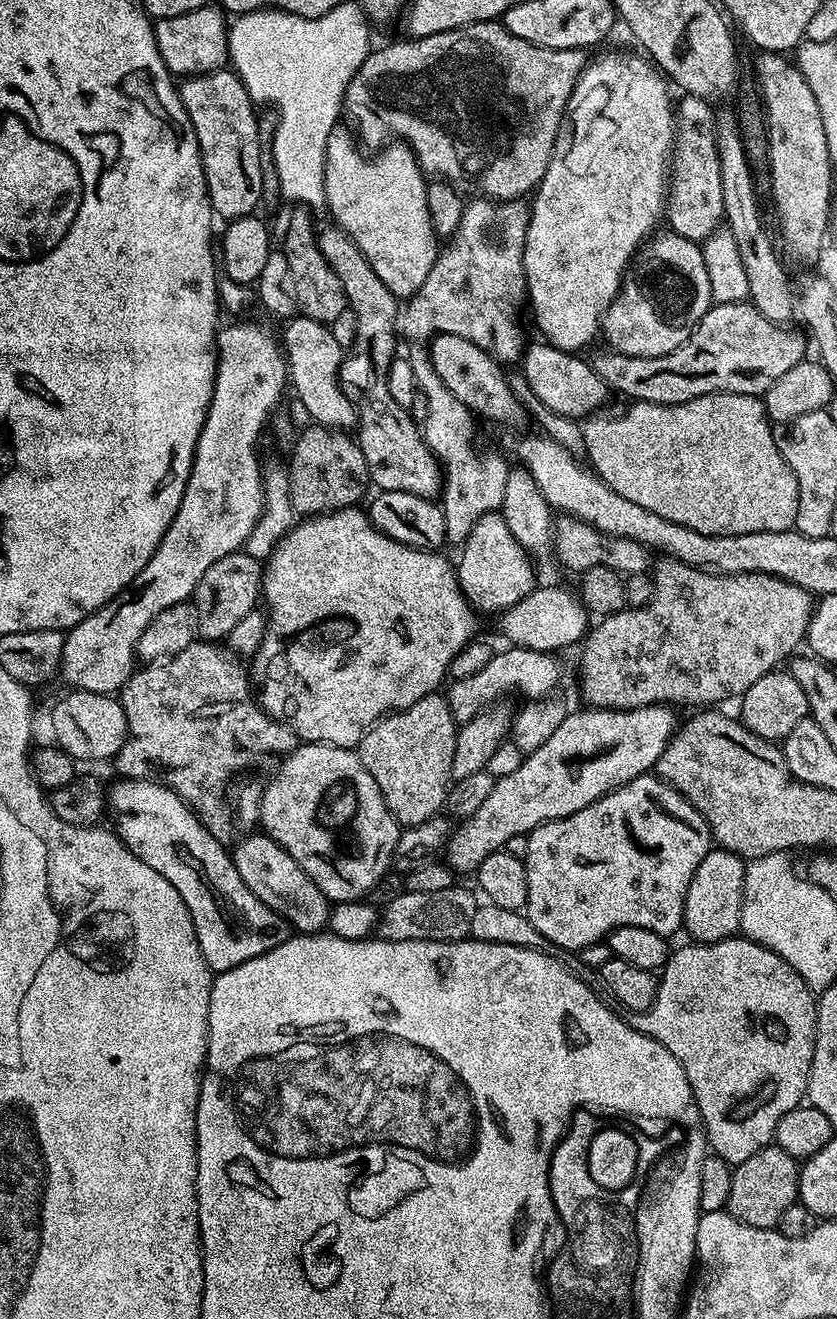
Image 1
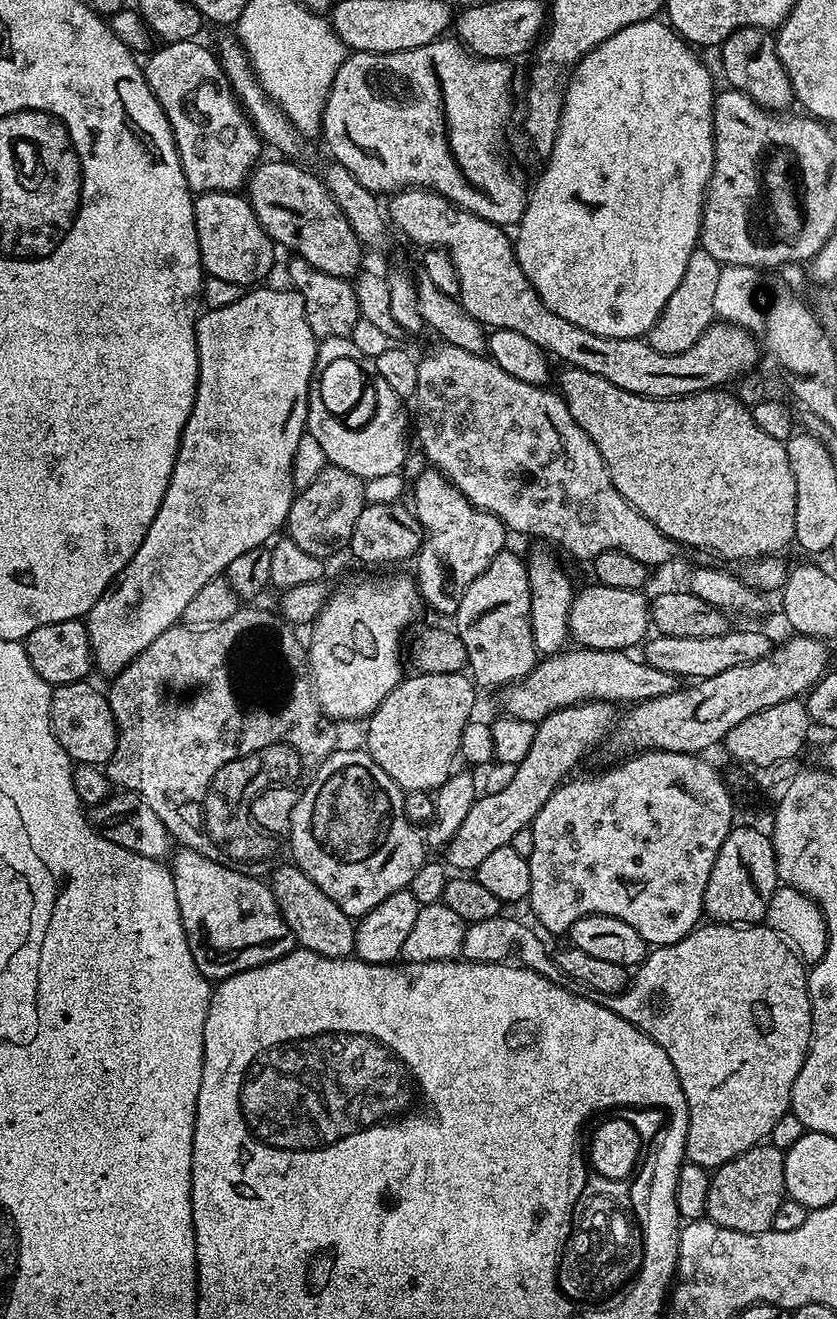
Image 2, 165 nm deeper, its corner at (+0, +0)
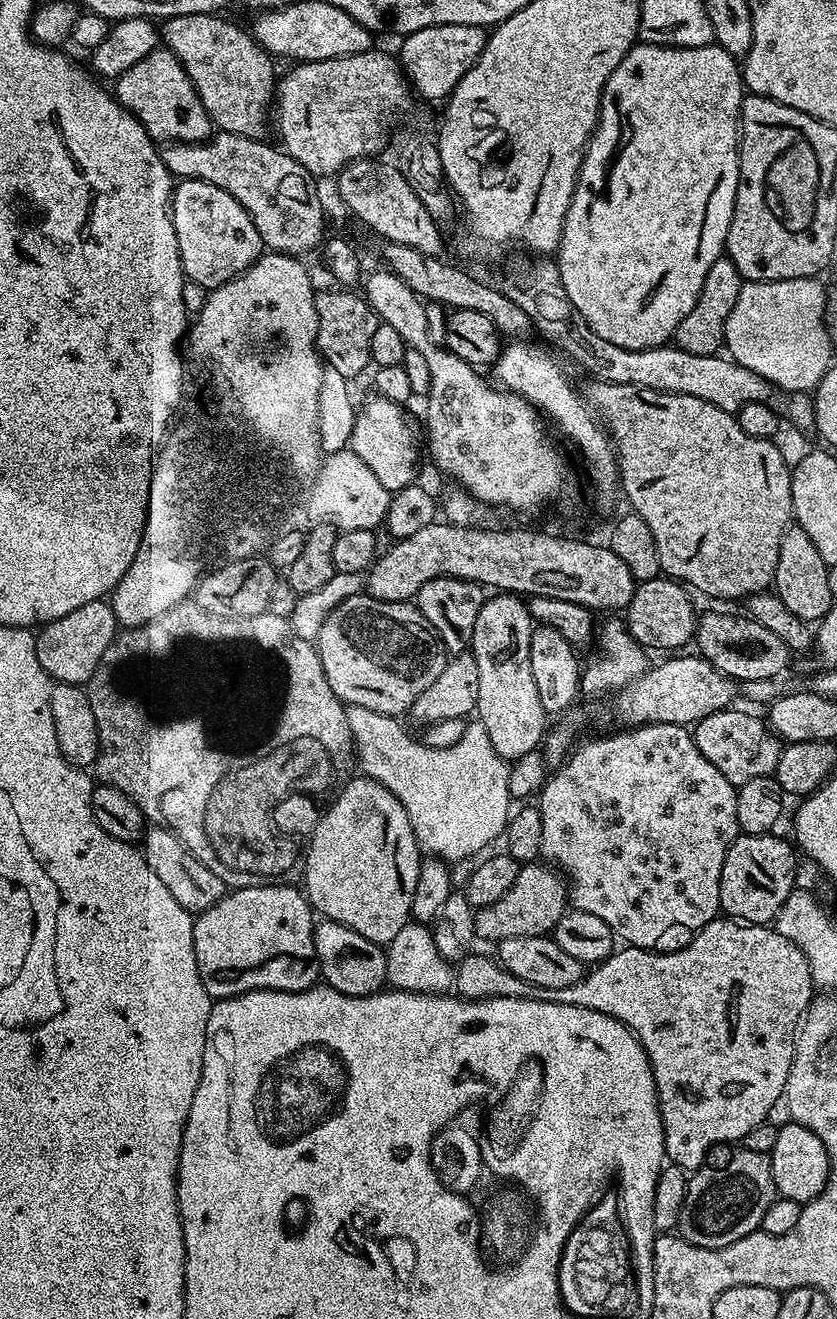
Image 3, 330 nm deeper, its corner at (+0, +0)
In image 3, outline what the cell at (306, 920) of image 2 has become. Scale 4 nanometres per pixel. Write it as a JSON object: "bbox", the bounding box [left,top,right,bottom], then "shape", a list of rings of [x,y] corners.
{"bbox":[314,919,388,996],"shape":[[[321,919],[314,930],[314,950],[320,966],[320,976],[329,988],[351,996],[369,996],[381,991],[388,978],[388,957],[379,944],[362,938],[358,930],[342,926],[342,922]]]}

